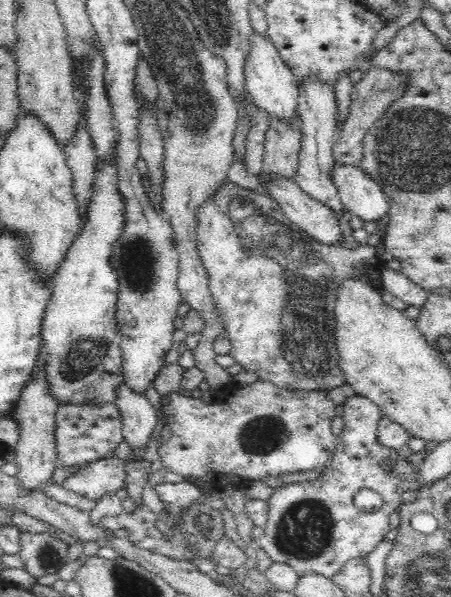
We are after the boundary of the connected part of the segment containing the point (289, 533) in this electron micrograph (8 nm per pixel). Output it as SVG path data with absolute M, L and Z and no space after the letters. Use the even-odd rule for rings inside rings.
M356 395L345 402L344 414L341 416L344 426L336 436L336 446L332 457L322 466L320 476L312 481L294 482L272 490L267 503L269 506L264 533L257 540L258 547L263 548L273 562L291 566L299 577L310 574L332 579L336 572L348 561L366 557L384 540L390 532L390 515L398 508L403 494L411 490L410 482L419 478L418 468L412 468L406 458L398 456L398 451L384 448L376 438L377 428L382 418L380 408L364 396ZM384 460L390 461L390 469L381 466ZM360 490L372 490L382 499L382 506L374 512L362 512L354 504L354 495Z

